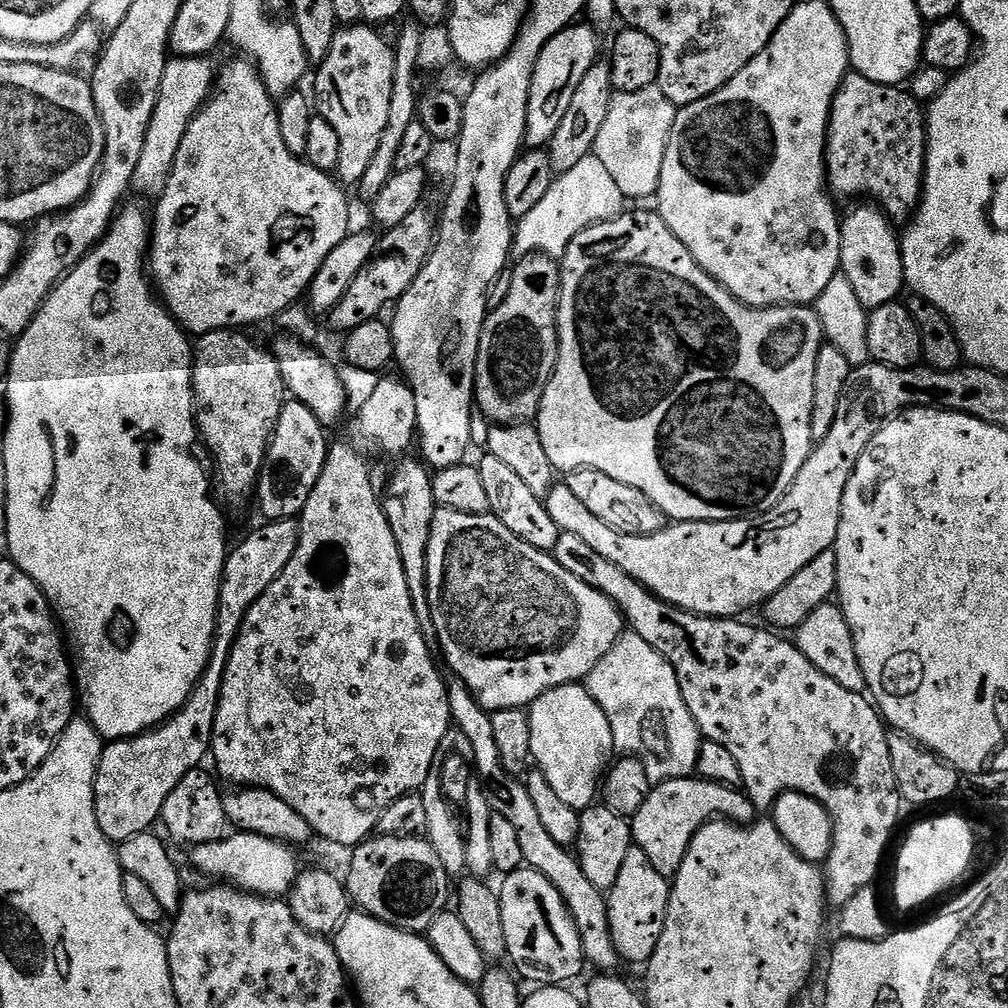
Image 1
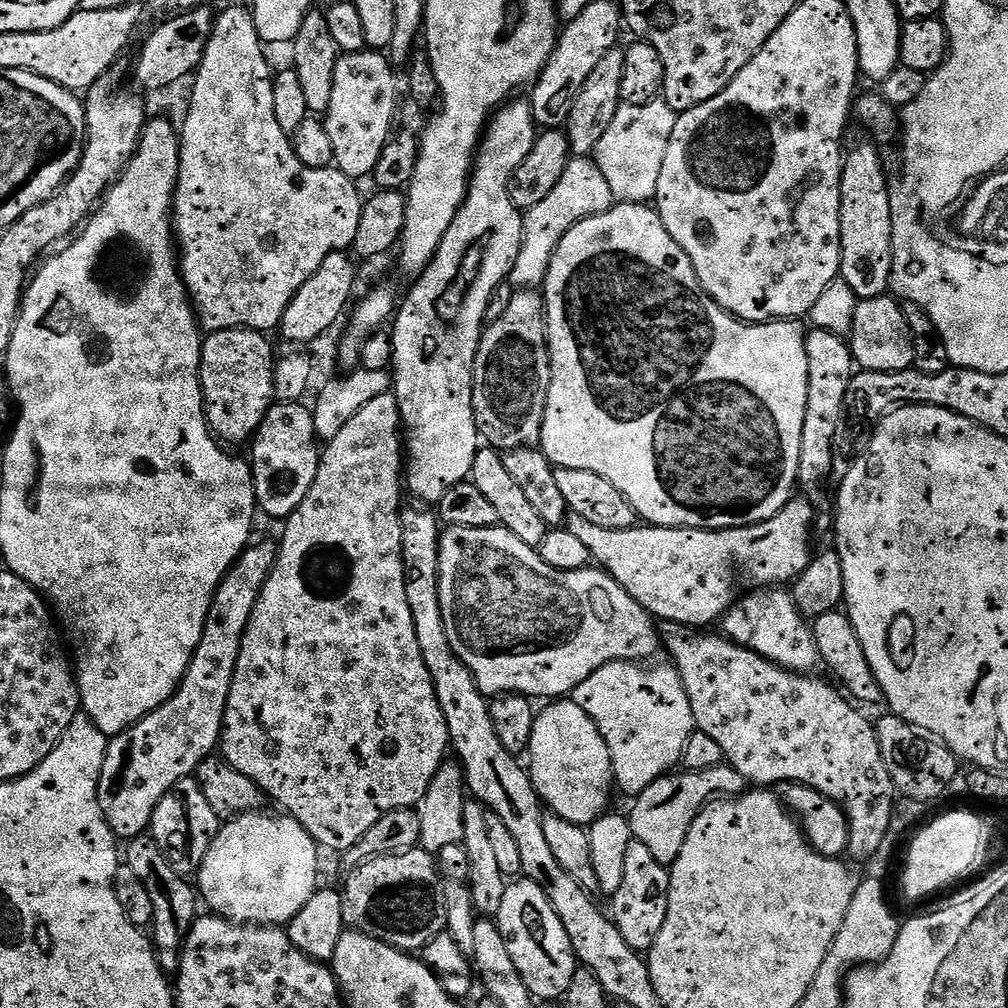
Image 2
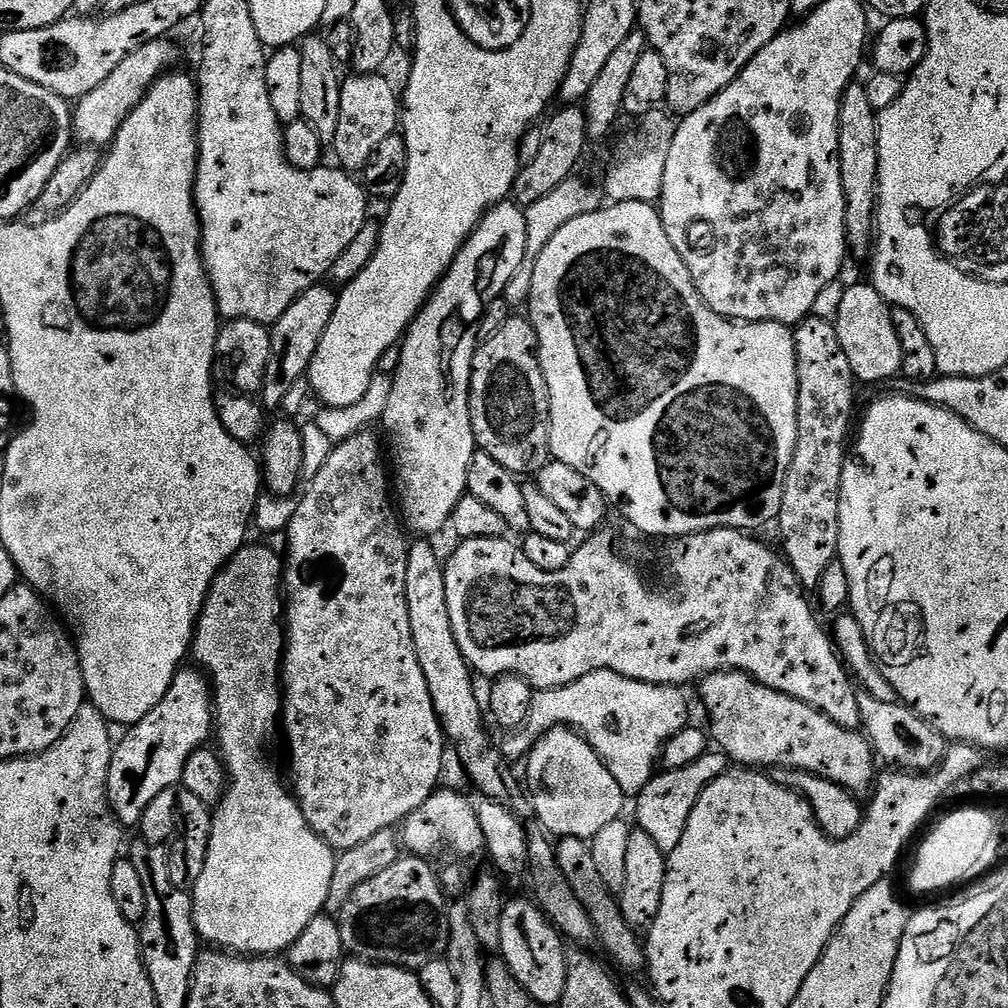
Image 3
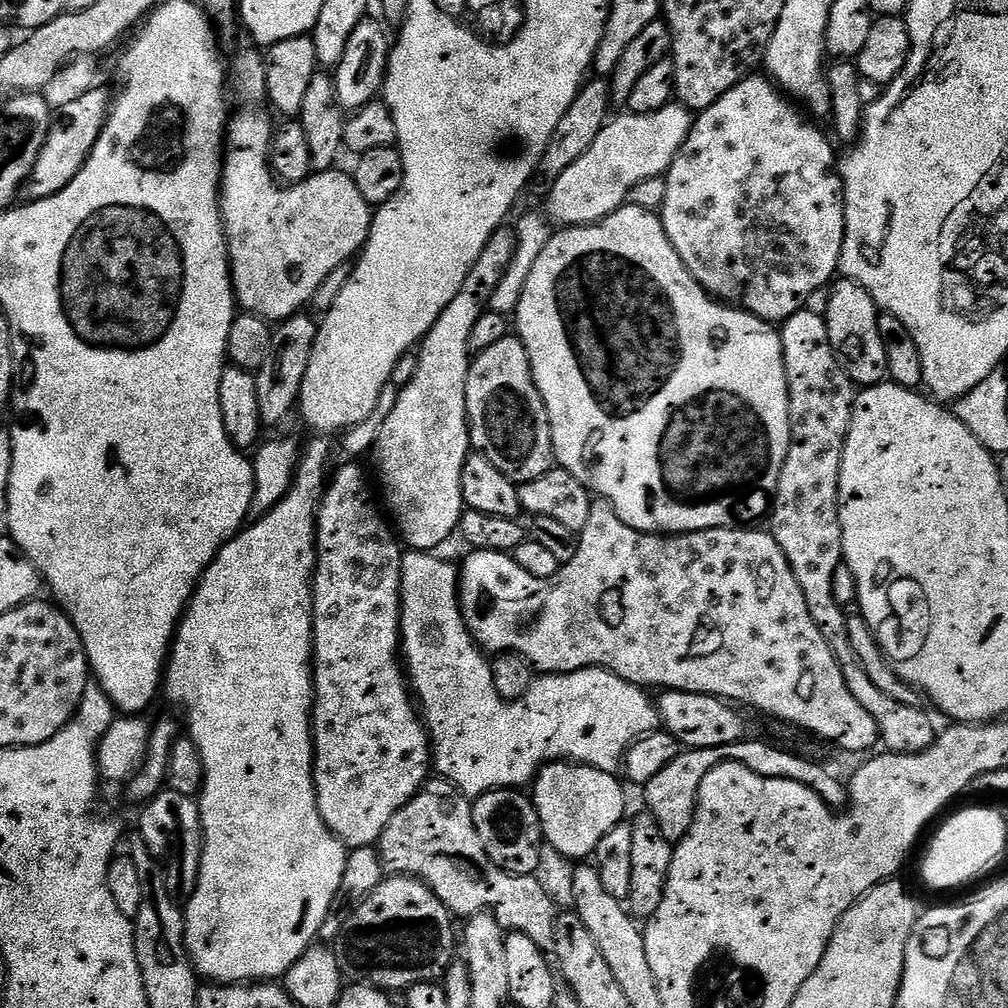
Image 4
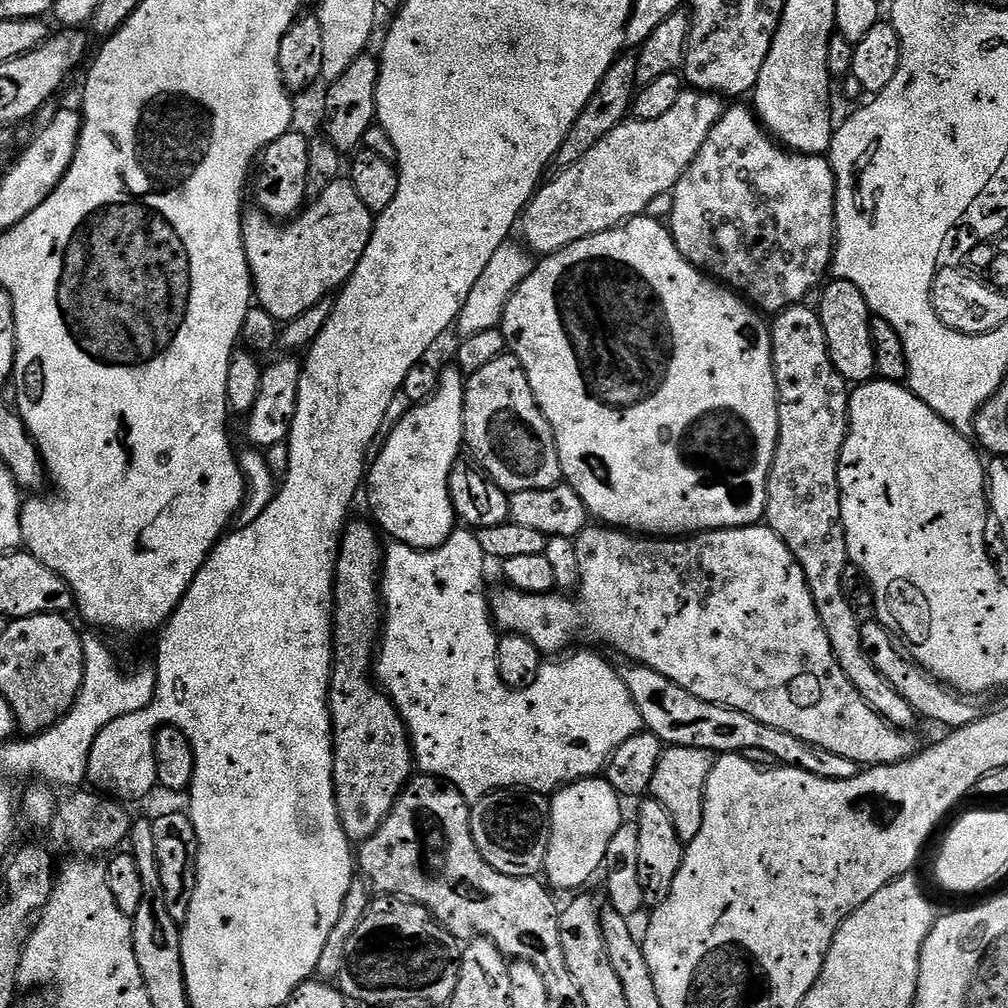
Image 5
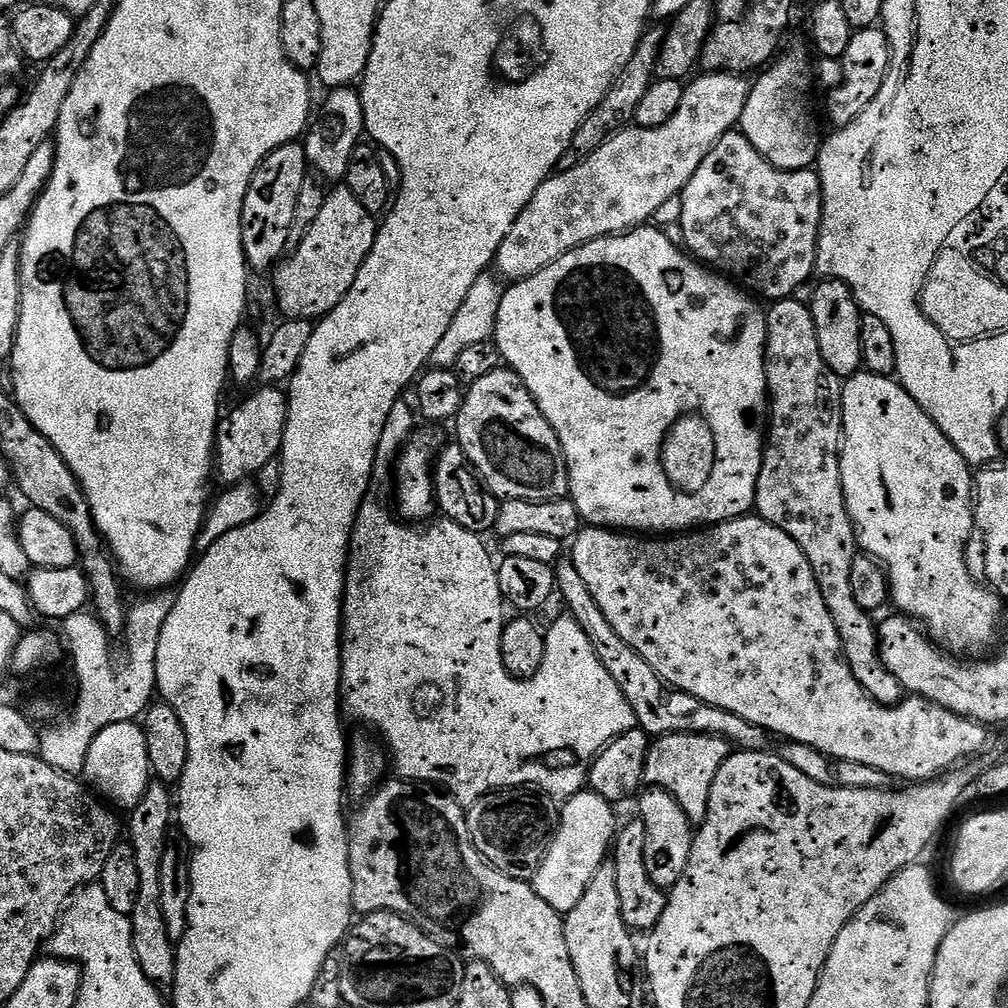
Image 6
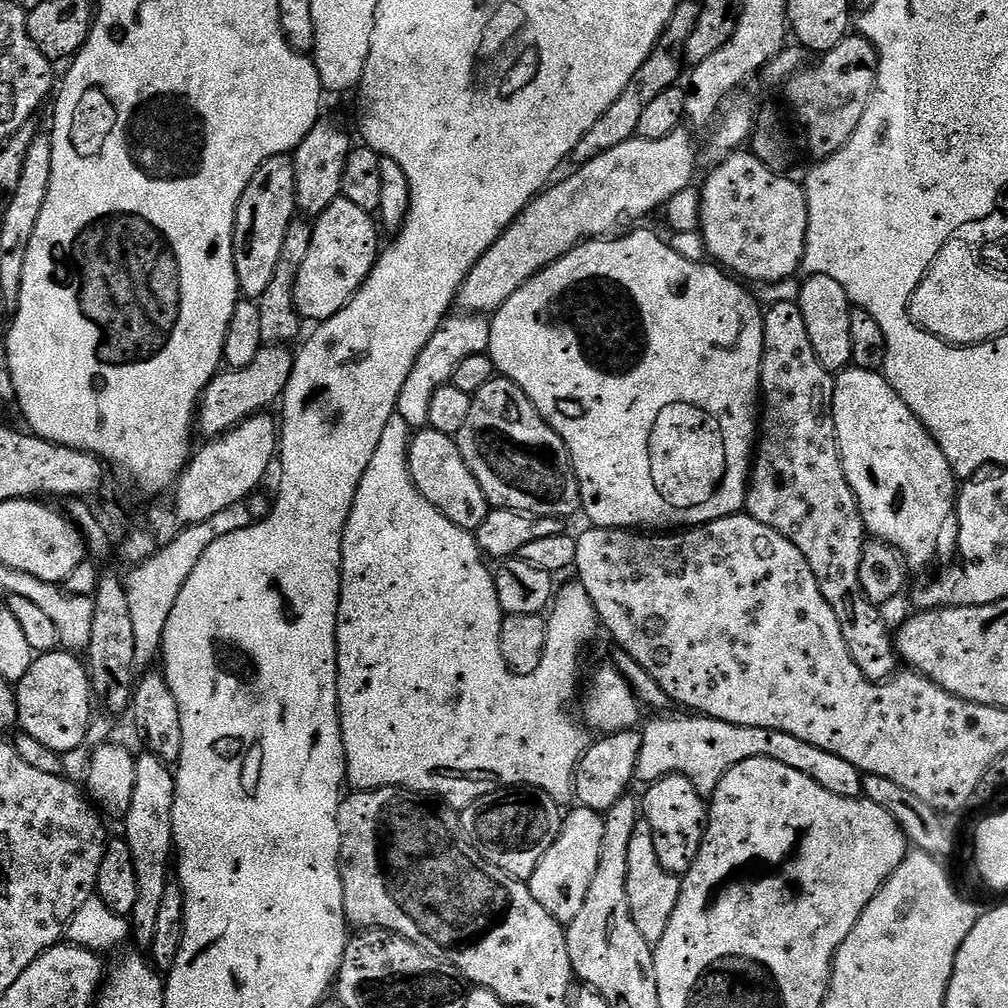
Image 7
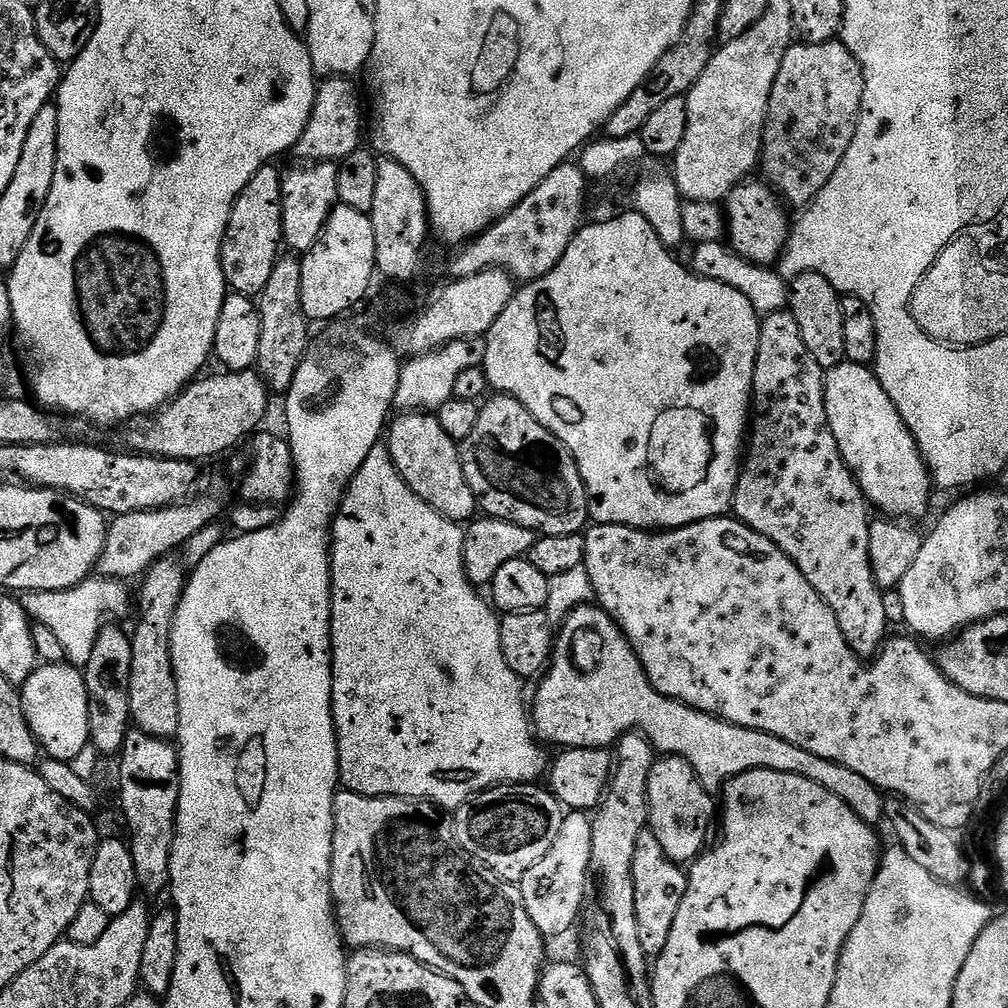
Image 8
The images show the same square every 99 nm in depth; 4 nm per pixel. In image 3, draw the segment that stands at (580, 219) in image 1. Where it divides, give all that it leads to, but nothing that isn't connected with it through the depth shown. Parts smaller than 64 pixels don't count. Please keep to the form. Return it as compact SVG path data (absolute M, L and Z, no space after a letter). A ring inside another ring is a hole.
M574 174L569 180L562 182L562 186L557 186L547 198L542 198L539 202L534 202L534 206L524 209L526 258L522 262L522 266L518 266L514 278L510 278L510 282L504 291L503 297L509 305L527 305L528 295L532 289L532 275L534 274L536 259L538 254L542 254L542 250L546 250L546 242L550 242L550 238L554 238L554 234L558 234L558 230L562 230L562 226L566 226L566 222L574 222L574 218L578 218L582 214L597 212L600 209L602 192L597 185L596 188L592 184L587 184L584 180L579 180L579 175Z

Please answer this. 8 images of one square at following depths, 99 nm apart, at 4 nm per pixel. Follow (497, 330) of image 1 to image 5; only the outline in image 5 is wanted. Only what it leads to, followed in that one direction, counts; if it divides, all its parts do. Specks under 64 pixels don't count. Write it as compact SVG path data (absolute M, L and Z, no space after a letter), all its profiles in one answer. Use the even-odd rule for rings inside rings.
M511 354L494 358L473 376L467 377L464 385L464 442L467 451L490 474L490 478L506 493L522 490L546 490L561 483L560 463L558 462L558 446L548 425L548 419L542 414L534 394L530 390L530 382L526 378L526 370L522 362Z

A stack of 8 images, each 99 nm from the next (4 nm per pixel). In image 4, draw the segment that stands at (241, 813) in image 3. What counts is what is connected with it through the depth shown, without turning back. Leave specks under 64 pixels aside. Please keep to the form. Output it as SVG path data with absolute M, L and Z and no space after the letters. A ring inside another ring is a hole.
M316 440L305 450L304 457L300 460L300 468L298 464L298 467L295 469L292 487L289 488L284 499L280 500L278 506L276 506L274 510L270 510L265 516L259 517L255 522L252 522L256 524L249 523L247 527L241 530L240 533L231 540L231 542L226 546L222 546L222 550L214 558L214 562L204 572L204 575L200 577L200 583L196 586L196 592L192 596L192 601L188 603L188 607L177 627L176 638L172 642L172 651L164 670L162 696L165 696L170 703L177 704L180 708L188 708L187 735L196 744L196 749L200 751L200 757L204 763L204 787L200 789L200 795L198 797L200 806L200 825L204 831L204 853L200 856L200 877L198 878L198 886L194 890L194 894L191 898L187 900L183 913L184 941L188 947L188 954L192 957L192 964L195 966L197 973L208 982L215 982L217 984L242 984L245 982L276 982L283 978L283 976L294 966L294 962L298 962L298 958L302 958L302 954L306 954L306 950L317 943L323 923L326 922L326 914L330 913L331 903L334 902L335 895L338 894L338 888L342 884L343 871L346 870L349 853L346 851L344 843L342 843L342 841L326 826L326 822L318 810L316 783L312 777L312 762L314 759L314 749L312 746L312 702L314 699L314 685L312 682L312 577L316 571L317 557L316 518L320 510L320 501L324 499L326 481L329 479L329 476L328 444L324 440Z

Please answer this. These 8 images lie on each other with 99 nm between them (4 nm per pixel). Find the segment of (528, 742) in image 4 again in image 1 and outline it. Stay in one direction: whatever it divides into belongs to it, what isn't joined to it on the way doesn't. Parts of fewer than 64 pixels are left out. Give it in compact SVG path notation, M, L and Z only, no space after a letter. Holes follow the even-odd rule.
M625 634L620 637L614 647L590 670L586 678L588 693L595 698L598 706L602 706L602 714L606 714L606 722L610 722L610 730L614 734L616 752L635 756L642 762L649 781L677 780L692 776L696 771L698 754L702 737L700 727L694 722L686 702L682 698L682 690L678 686L678 678L674 674L674 666L650 646L650 642L642 642L635 634Z

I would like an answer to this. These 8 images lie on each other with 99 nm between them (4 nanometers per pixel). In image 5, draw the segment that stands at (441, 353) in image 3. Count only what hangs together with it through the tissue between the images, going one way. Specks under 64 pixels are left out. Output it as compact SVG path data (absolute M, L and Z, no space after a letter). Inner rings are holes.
M449 366L440 372L440 382L434 394L422 404L412 404L408 413L390 429L387 429L380 453L375 453L366 472L366 492L368 488L368 508L375 527L385 537L397 544L411 548L441 548L457 531L458 517L450 498L450 474L457 460L461 459L464 442L464 385L466 377L459 368Z

